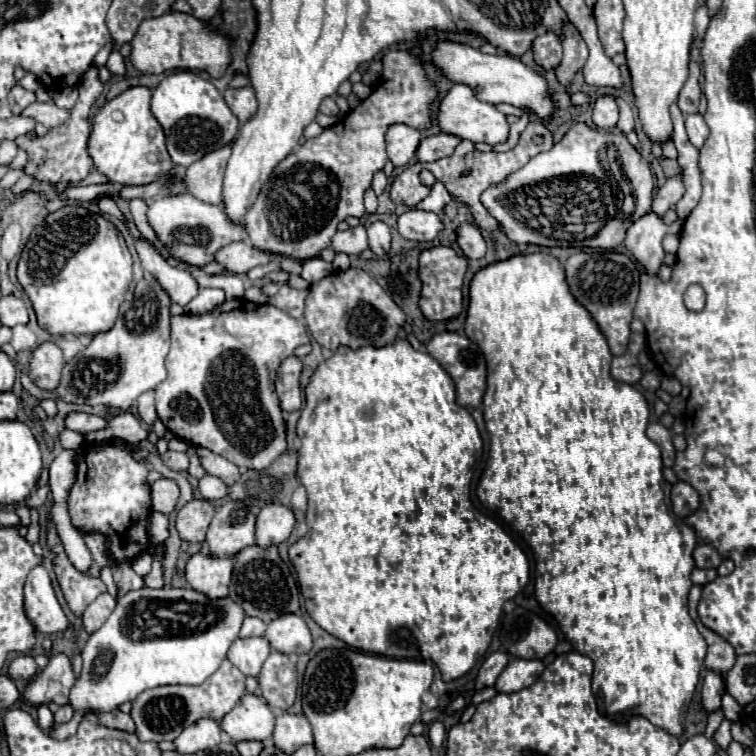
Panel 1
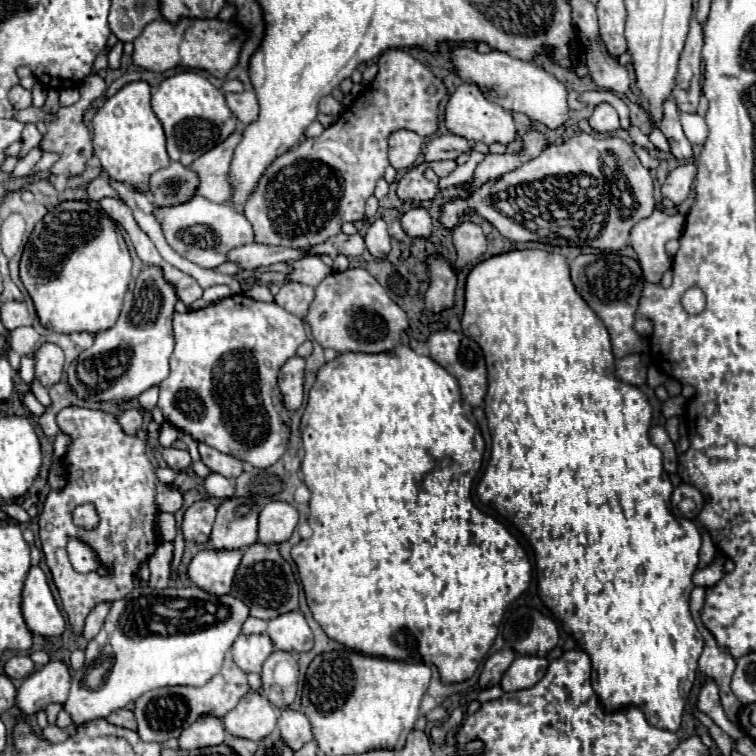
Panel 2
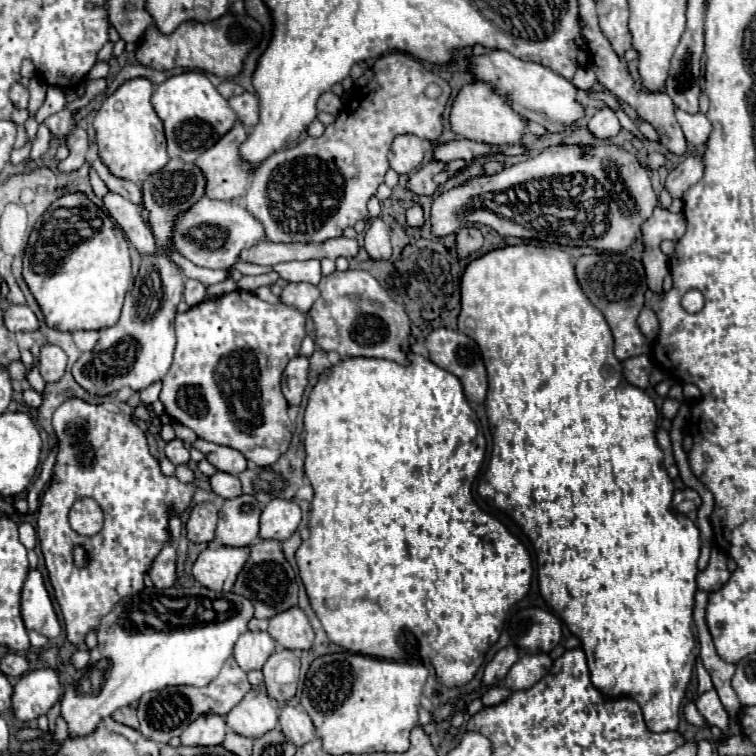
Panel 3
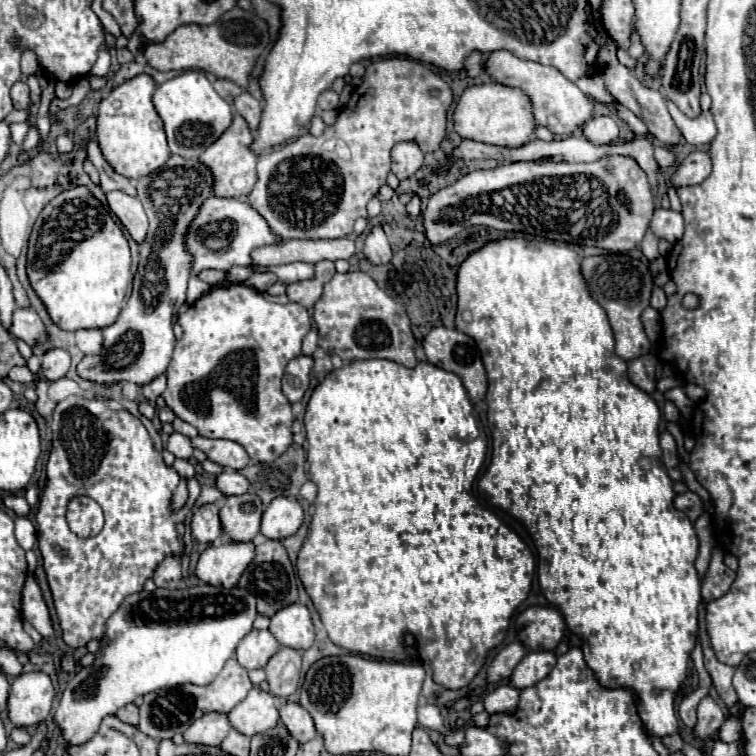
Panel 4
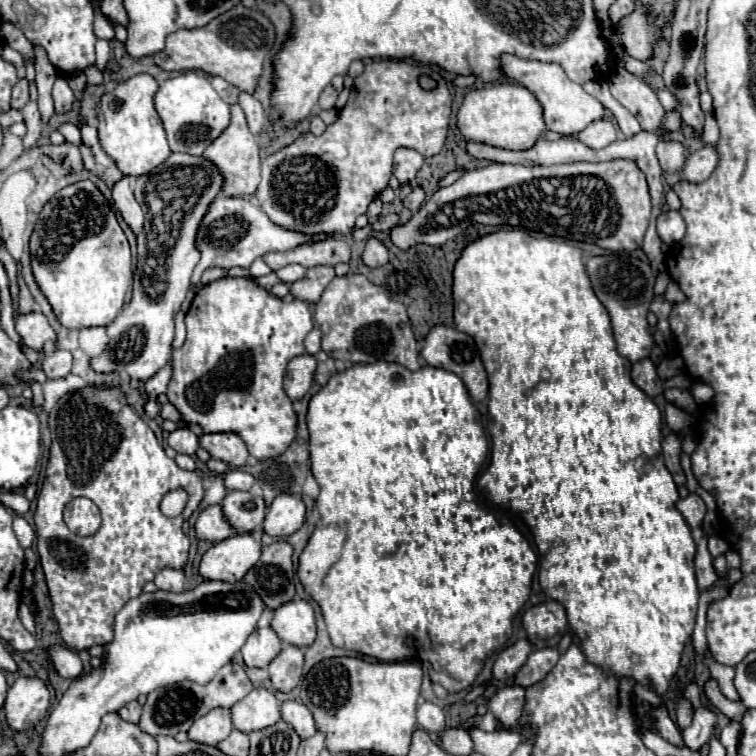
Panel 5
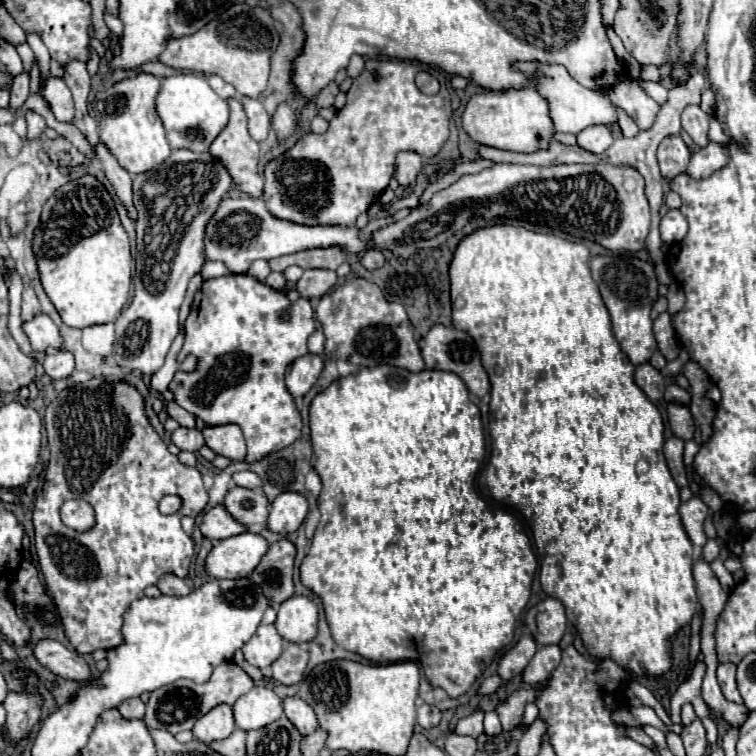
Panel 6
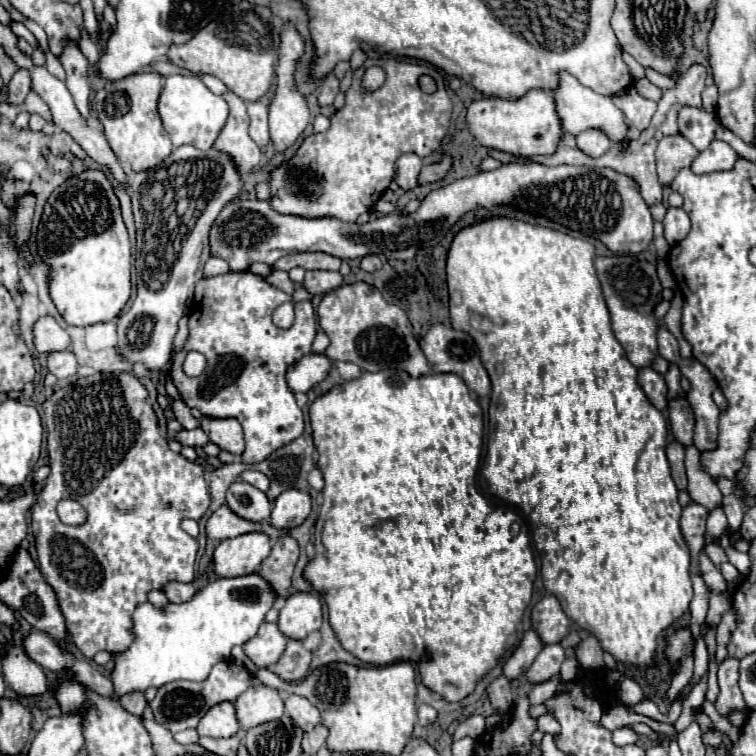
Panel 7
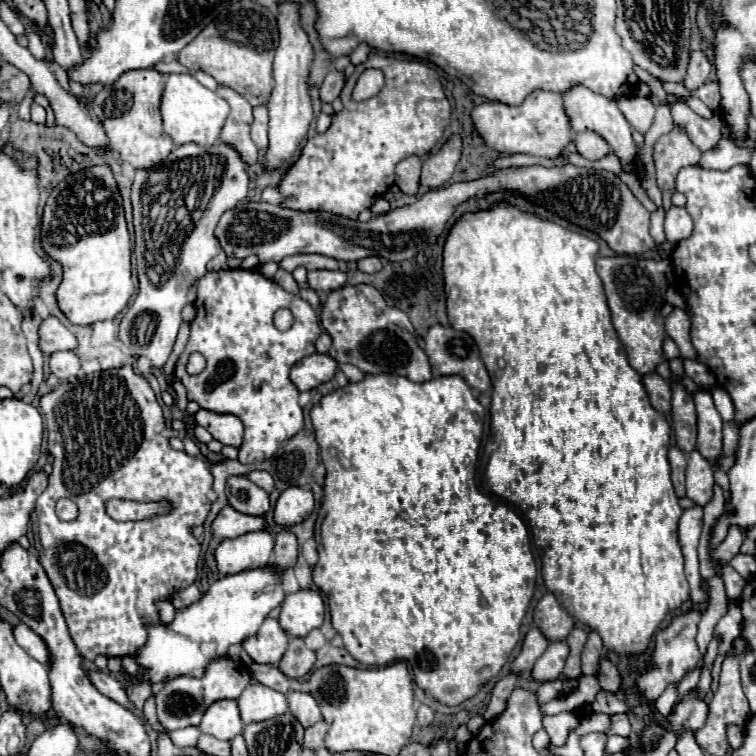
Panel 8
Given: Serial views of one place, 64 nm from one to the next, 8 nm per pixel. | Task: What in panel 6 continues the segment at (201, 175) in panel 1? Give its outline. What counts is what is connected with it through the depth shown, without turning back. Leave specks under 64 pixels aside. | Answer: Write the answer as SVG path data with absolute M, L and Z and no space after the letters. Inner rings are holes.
M232 98L232 100L228 100L228 104L230 104L230 122L218 134L218 138L210 144L210 150L208 152L214 158L222 160L222 164L226 164L226 170L230 172L230 176L234 180L234 186L240 192L250 194L252 198L260 198L262 196L262 184L264 184L264 180L262 180L262 174L258 172L258 156L260 156L258 142L248 134L248 128L246 128L248 118L246 118L246 112L244 112L240 100L238 98Z

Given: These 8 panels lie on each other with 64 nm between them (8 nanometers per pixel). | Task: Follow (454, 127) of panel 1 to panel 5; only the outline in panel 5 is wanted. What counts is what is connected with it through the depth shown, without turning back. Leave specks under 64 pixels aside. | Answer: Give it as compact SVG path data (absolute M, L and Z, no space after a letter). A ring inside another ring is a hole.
M506 80L470 90L456 114L456 122L466 140L484 142L506 150L528 150L538 138L542 138L546 130L542 120L542 106L534 94L528 88Z

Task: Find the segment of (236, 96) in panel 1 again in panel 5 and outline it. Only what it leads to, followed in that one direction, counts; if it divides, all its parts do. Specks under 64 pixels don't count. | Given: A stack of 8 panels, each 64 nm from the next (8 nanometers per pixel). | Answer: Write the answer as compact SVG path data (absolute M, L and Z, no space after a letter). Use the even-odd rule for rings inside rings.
M242 92L240 98L238 98L238 106L240 106L240 108L244 110L244 114L246 114L250 132L252 132L252 134L262 134L262 132L266 130L266 124L268 124L268 116L266 116L262 104L260 104L252 94Z

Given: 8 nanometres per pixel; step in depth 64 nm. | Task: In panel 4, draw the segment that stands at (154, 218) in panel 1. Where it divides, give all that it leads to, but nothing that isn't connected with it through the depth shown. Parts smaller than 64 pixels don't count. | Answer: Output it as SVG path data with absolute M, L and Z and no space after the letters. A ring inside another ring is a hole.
M206 198L186 232L186 250L194 260L194 274L206 268L228 272L232 266L250 266L250 252L274 242L280 242L280 238L272 234L266 220L242 198Z

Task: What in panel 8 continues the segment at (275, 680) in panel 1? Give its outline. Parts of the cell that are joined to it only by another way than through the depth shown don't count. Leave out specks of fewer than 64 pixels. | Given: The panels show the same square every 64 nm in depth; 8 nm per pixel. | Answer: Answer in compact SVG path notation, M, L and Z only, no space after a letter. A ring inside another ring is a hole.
M290 638L288 650L284 652L278 668L288 678L302 678L306 676L316 662L316 654L306 648L302 638Z

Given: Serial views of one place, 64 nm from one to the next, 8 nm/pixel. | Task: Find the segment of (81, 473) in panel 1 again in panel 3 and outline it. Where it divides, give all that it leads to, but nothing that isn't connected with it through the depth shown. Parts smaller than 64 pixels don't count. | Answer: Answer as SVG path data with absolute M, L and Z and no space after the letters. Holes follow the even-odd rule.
M70 398L62 406L58 406L58 410L54 412L52 424L58 436L60 452L56 458L52 484L48 486L40 502L36 532L38 532L38 540L46 560L46 568L50 574L50 582L54 586L56 600L64 616L68 640L72 644L82 644L88 630L98 628L102 616L106 616L122 598L134 592L140 592L144 588L144 574L152 566L152 560L158 556L158 552L166 544L170 544L168 518L174 514L180 514L184 508L190 506L194 486L182 484L178 482L178 478L166 478L160 472L158 460L148 450L146 434L138 428L138 424L132 418L114 414L106 410L104 406L94 406L78 398ZM84 496L94 498L104 512L104 526L94 536L82 536L74 532L68 524L70 506ZM76 544L84 546L88 552L86 568L78 568L74 564L72 548Z

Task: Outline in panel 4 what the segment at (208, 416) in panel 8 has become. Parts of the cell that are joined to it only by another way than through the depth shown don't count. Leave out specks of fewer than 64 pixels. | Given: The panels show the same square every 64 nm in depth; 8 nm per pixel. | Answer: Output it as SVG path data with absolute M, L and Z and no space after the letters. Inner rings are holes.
M196 436L192 440L192 446L202 450L212 462L216 462L224 468L236 470L236 472L240 472L250 460L246 450L232 440L210 440L210 438L204 438L204 436Z

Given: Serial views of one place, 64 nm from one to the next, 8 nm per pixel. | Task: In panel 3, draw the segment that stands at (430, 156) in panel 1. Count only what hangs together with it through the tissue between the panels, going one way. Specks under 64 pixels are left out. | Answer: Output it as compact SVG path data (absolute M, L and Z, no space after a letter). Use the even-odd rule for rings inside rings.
M456 138L456 140L448 140L442 142L434 148L434 160L444 160L444 162L452 162L458 158L464 158L466 162L472 160L474 156L480 154L506 154L506 156L516 156L522 154L524 148L522 146L488 146L488 144L478 144L474 140L466 140L466 138Z

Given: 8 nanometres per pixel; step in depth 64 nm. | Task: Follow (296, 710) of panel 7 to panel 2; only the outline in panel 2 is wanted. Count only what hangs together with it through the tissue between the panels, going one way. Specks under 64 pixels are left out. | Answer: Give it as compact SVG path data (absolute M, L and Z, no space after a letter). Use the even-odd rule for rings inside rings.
M282 710L280 718L278 718L278 732L282 736L282 740L296 752L300 750L306 742L314 740L312 738L312 730L310 730L310 722L306 718L304 712L296 712L296 710Z

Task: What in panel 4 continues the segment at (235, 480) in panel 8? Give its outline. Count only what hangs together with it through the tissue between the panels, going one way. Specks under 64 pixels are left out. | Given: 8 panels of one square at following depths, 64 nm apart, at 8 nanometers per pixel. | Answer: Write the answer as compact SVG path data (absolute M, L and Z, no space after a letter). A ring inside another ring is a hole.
M256 494L228 496L220 508L220 522L232 542L252 542L260 532L264 504Z

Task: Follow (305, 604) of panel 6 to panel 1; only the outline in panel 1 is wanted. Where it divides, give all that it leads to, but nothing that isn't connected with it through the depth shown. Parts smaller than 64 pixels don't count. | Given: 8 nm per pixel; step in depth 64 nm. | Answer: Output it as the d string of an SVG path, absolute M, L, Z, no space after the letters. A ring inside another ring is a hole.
M286 614L272 620L264 638L282 654L306 654L312 648L312 636L306 622L298 614Z

